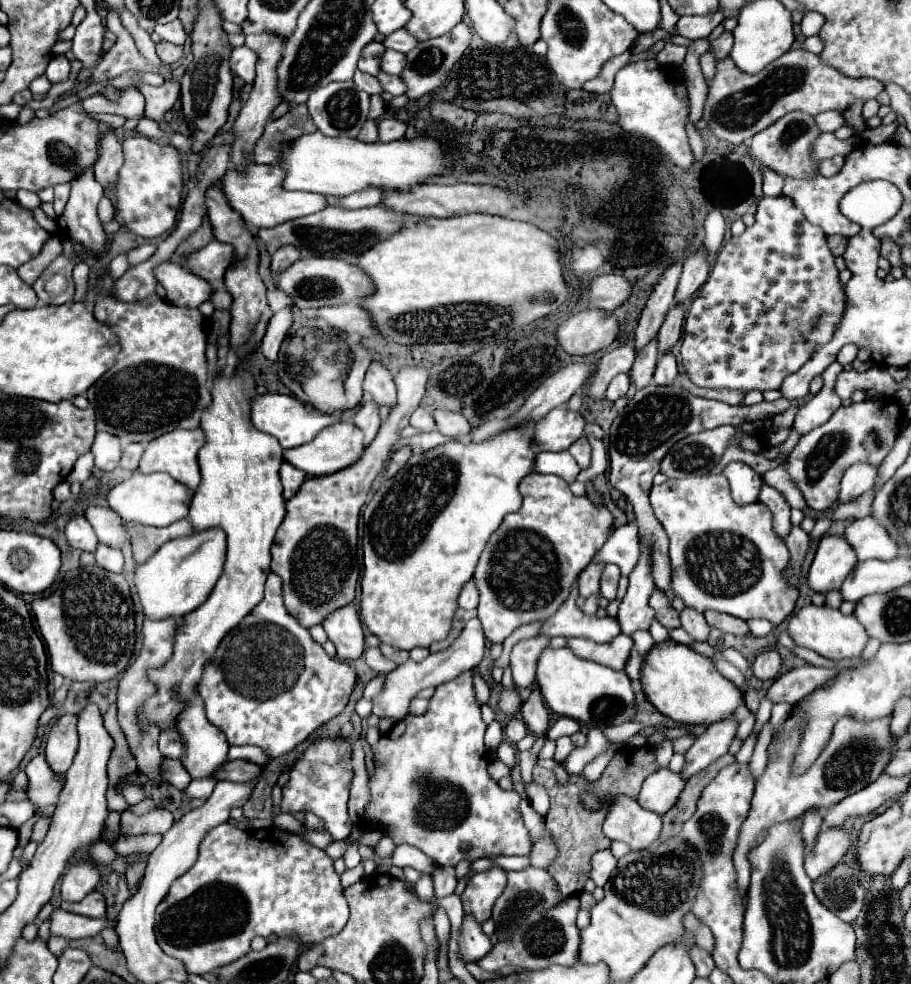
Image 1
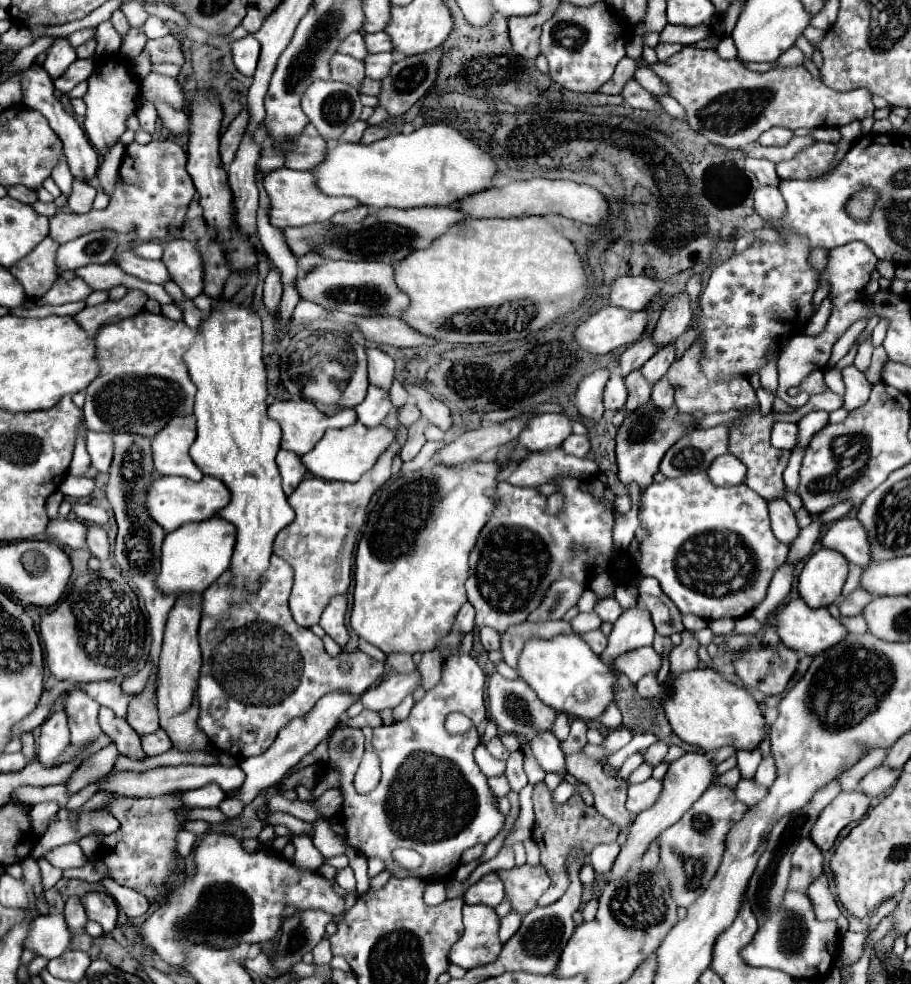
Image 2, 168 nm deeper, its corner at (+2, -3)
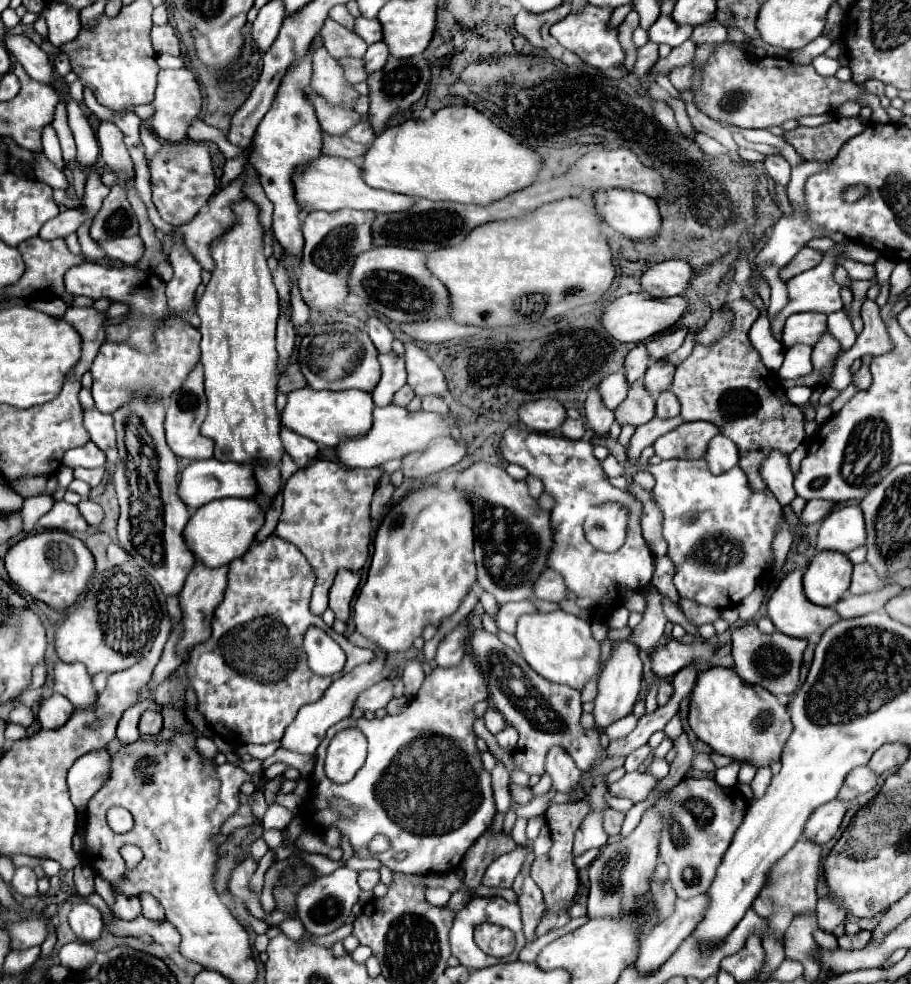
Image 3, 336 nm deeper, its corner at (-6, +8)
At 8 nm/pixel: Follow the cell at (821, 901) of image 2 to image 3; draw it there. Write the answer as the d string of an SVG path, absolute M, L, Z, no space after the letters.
M821 898L817 902L817 922L819 928L825 932L831 932L837 924L841 924L845 920L845 908L841 908L833 898Z

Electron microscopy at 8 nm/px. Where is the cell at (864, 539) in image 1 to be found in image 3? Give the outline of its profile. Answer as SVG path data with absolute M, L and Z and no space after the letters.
M845 506L833 510L821 524L817 536L817 550L851 552L865 544L865 524L859 506Z

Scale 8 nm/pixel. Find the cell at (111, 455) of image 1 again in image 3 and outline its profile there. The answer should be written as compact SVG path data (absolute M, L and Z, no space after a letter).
M87 410L85 412L85 428L87 428L91 440L97 444L97 448L101 448L105 452L107 462L117 462L113 416L103 414L99 410Z

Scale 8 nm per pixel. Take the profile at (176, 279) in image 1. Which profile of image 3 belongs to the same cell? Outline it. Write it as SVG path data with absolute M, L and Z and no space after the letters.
M117 238L117 240L105 240L105 242L99 242L99 246L103 248L103 252L109 256L109 258L115 258L115 260L121 260L123 264L137 264L145 252L145 246L139 238Z

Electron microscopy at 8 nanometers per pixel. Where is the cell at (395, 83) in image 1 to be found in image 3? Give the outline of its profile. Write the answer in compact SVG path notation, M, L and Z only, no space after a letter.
M341 58L339 64L345 68L345 76L347 76L349 82L353 80L353 84L365 82L367 76L369 76L365 72L365 62L363 60L357 60L357 58Z

